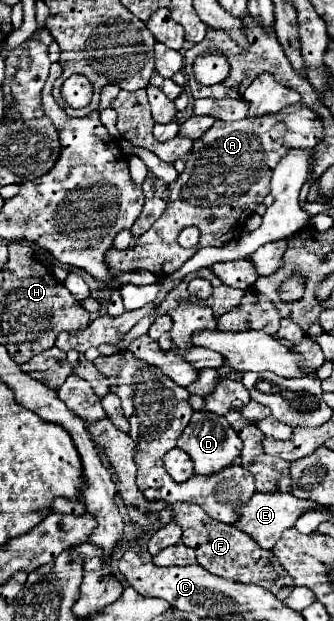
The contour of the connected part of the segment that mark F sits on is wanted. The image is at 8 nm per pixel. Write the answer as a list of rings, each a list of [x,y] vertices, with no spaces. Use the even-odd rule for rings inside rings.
[[[173,503],[171,509],[173,509],[173,523],[179,523],[183,529],[181,541],[187,547],[195,547],[197,563],[201,567],[205,567],[209,573],[237,581],[237,583],[261,585],[261,587],[269,589],[279,601],[285,601],[291,595],[291,591],[295,587],[293,579],[279,565],[279,561],[275,561],[273,551],[261,549],[247,533],[241,533],[233,525],[225,525],[225,523],[219,523],[219,521],[207,517],[207,513],[203,513],[203,509],[199,505]]]

